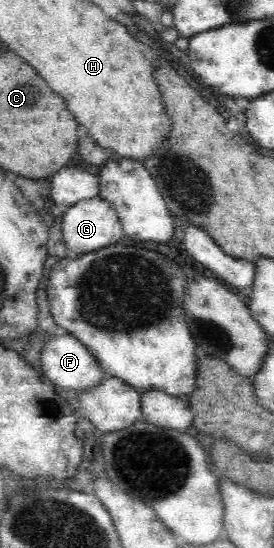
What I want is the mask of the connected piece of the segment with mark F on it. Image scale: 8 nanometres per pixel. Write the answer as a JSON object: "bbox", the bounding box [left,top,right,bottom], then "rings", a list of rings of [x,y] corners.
{"bbox":[41,331,105,394],"rings":[[[64,331],[47,337],[41,348],[41,364],[47,382],[63,393],[78,394],[87,387],[95,386],[105,376],[90,350],[77,337]]]}

